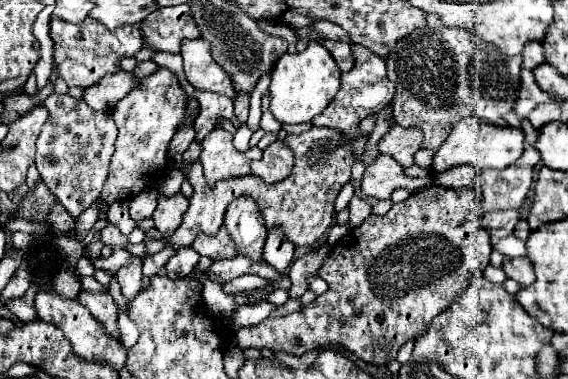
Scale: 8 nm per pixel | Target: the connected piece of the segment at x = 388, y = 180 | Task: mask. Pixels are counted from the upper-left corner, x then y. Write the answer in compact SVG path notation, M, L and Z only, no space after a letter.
M377 156L373 164L365 168L363 180L361 180L361 192L367 198L377 200L389 200L393 190L407 188L411 192L417 192L421 188L429 188L433 184L433 176L427 174L423 178L407 178L403 174L403 168L391 158L391 156Z

